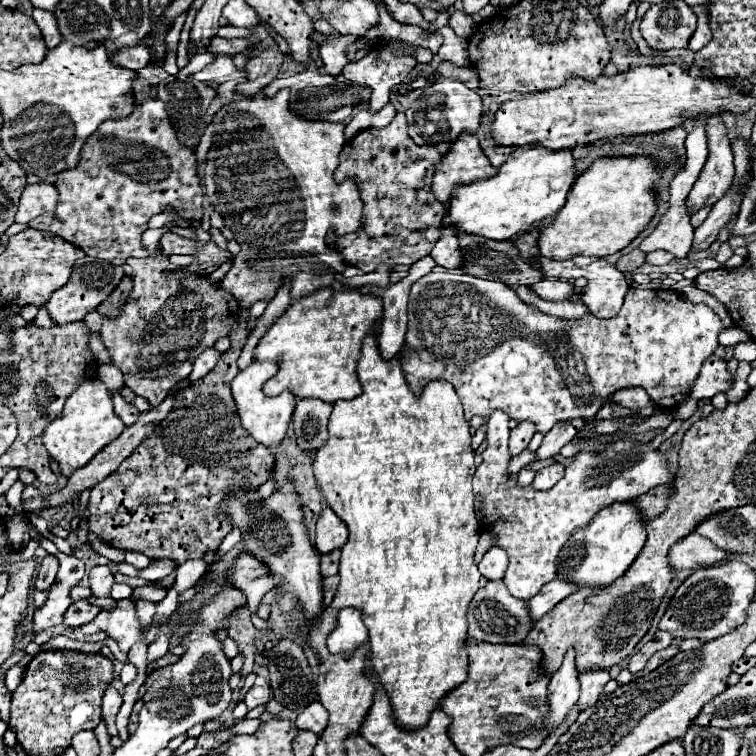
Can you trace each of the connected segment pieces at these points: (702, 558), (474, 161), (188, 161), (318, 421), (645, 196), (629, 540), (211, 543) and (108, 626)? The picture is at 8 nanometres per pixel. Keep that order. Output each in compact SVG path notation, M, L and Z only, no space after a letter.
M688 534L682 540L678 540L670 550L668 550L668 562L670 566L676 568L704 568L712 566L718 560L726 558L728 552L716 548L710 540L698 536L698 534Z
M464 133L452 144L452 150L442 158L434 174L432 192L438 202L448 206L456 186L488 180L494 174L496 168L484 156L477 136Z
M144 98L142 102L136 102L132 114L126 118L102 122L96 134L92 134L82 146L78 166L56 174L54 186L60 192L56 210L52 214L34 218L28 226L56 234L82 248L88 256L106 260L110 264L124 264L130 256L148 256L140 244L140 236L146 230L148 218L162 212L166 206L188 214L194 206L194 200L202 194L202 186L196 176L194 150L178 142L176 132L168 122L164 102L158 98Z
M296 400L294 408L294 434L298 438L298 446L302 450L316 450L322 446L324 438L328 438L328 416L332 412L332 404L322 400Z
M596 158L586 172L582 172L566 200L566 206L550 220L542 220L538 224L538 250L540 256L550 260L570 260L574 256L610 256L618 250L626 248L650 222L650 218L656 212L656 198L654 198L654 186L658 182L660 174L650 158Z
M618 502L602 508L582 530L578 530L560 550L558 578L574 582L580 588L606 588L614 584L634 562L646 542L644 522L630 502Z
M236 322L230 332L232 344L226 352L222 352L218 364L210 370L210 374L182 388L174 396L174 408L154 428L152 436L148 436L120 464L116 472L112 472L90 490L88 524L90 532L96 534L102 542L120 550L142 552L150 560L170 558L176 566L184 564L190 558L204 558L208 552L214 552L224 536L232 530L232 524L218 510L220 498L224 498L224 490L232 490L232 486L258 488L268 480L270 470L274 468L274 456L266 446L260 446L248 432L242 430L230 394L230 382L238 374L236 360L240 356L240 348L246 342L246 336L246 322Z
M118 600L112 612L102 610L92 622L82 626L82 632L84 634L106 632L110 638L118 642L120 650L128 652L132 644L140 640L140 622L136 618L134 604L130 600Z

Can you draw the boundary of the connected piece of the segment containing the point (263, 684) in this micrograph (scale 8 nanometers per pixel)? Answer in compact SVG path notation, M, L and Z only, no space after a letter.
M258 676L256 682L254 682L254 686L246 692L244 702L246 702L248 708L254 708L254 706L258 706L258 704L266 704L268 698L270 698L270 684L268 684L266 678Z

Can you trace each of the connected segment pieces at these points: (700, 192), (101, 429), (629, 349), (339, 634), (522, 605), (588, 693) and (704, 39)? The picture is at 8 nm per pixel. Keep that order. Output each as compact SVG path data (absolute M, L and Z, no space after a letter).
M720 114L706 118L708 138L708 160L688 194L688 212L696 212L706 204L714 204L734 180L734 164L730 140L726 138L726 126Z
M96 378L92 382L84 382L66 402L60 418L56 418L42 434L42 444L48 454L58 462L60 474L70 476L74 470L86 466L106 444L120 436L124 430L124 422L116 416L112 408L112 396L106 386Z
M432 270L430 274L422 276L412 286L412 292L410 292L408 332L406 332L408 346L406 346L406 356L404 356L404 376L406 376L408 384L414 386L416 392L420 392L422 386L434 378L452 382L452 386L456 388L458 396L460 396L460 402L464 406L466 420L470 420L472 416L490 416L490 412L498 408L498 410L504 410L510 418L514 418L517 422L522 422L522 420L534 422L538 432L546 434L558 422L576 420L576 418L594 420L596 412L606 402L606 398L612 396L616 390L628 388L628 386L642 386L650 394L650 398L656 402L656 406L660 406L660 408L674 408L676 404L686 400L686 396L690 394L690 386L696 380L696 374L700 372L704 358L708 358L708 354L712 354L718 348L718 334L722 330L724 330L724 324L712 308L708 308L706 304L692 304L690 300L684 300L678 292L672 292L672 290L636 290L636 288L632 288L632 290L628 290L628 294L624 298L624 306L622 306L620 314L614 318L604 320L604 318L596 318L594 314L586 314L580 320L562 320L556 316L548 316L548 314L540 312L536 306L522 302L516 296L516 292L504 284L482 280L482 278L472 278L466 274L456 274L456 270Z
M342 608L336 616L336 626L326 638L326 648L330 654L350 656L356 648L368 642L368 630L362 622L358 608Z
M488 580L484 588L480 588L468 606L468 638L476 642L492 642L492 644L516 644L522 642L532 628L528 622L526 602L514 598L502 580Z
M588 670L588 672L582 672L578 676L578 680L580 680L578 706L584 710L584 708L596 704L596 700L602 694L606 682L610 680L610 674L608 674L608 670Z
M694 10L696 14L698 14L698 28L696 28L696 32L692 34L692 38L690 38L690 42L688 42L688 48L690 50L700 50L702 46L706 46L708 44L708 40L712 38L712 32L710 32L710 28L708 28L708 18L704 16L704 12L702 10Z

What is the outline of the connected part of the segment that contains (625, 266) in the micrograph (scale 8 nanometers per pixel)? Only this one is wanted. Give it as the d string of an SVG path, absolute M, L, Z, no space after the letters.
M632 250L632 252L624 254L622 258L618 258L618 262L614 266L620 272L634 272L636 268L642 266L642 250Z

